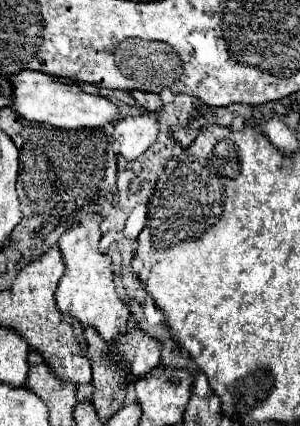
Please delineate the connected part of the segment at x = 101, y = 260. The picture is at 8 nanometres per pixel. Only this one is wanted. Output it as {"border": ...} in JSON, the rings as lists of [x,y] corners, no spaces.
{"border":[[[93,213],[79,227],[67,229],[67,233],[61,235],[57,245],[65,259],[65,273],[55,291],[55,301],[59,313],[71,315],[83,327],[93,327],[107,343],[115,343],[127,331],[127,319],[131,313],[115,293],[111,259],[97,251],[99,239],[99,217]]]}

